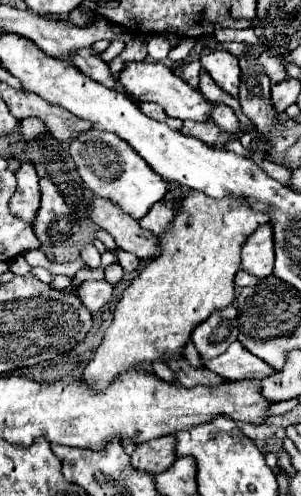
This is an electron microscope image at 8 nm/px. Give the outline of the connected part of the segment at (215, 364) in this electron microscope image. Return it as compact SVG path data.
M234 341L222 355L204 361L204 367L230 381L242 381L242 379L262 381L274 373L274 367L268 367L268 363L264 363L262 359L250 355L250 351L246 351L238 341Z

